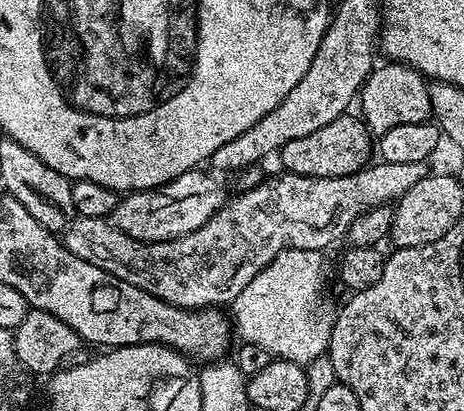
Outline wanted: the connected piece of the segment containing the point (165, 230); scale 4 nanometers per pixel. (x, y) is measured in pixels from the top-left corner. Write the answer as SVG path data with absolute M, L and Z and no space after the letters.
M191 169L161 187L123 194L108 216L109 222L141 243L162 243L165 239L179 239L192 233L203 227L228 198L227 192L222 192L221 185L213 179L215 176L210 175L205 175L202 169Z

